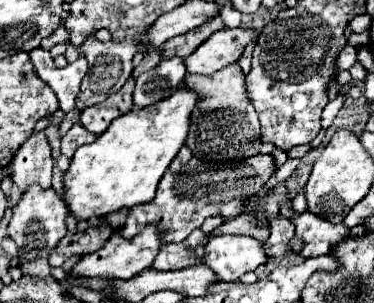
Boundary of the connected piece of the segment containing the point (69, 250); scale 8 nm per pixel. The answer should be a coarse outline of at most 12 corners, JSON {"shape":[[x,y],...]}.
{"shape":[[110,225],[68,233],[50,253],[60,267],[74,255],[100,249],[112,235]]}

